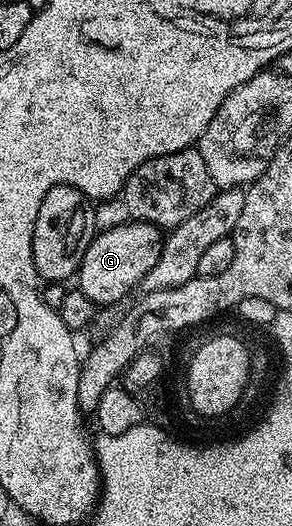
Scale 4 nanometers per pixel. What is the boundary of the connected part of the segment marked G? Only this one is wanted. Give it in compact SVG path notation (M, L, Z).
M134 220L117 228L98 231L89 248L85 248L77 275L77 289L85 292L85 296L89 296L99 308L121 301L134 286L142 283L153 264L157 264L164 237L164 231L153 223Z

